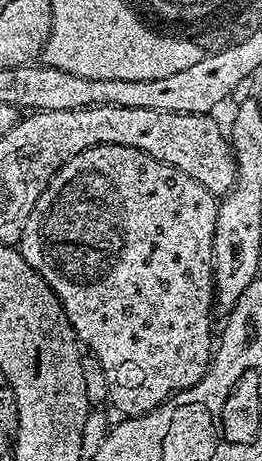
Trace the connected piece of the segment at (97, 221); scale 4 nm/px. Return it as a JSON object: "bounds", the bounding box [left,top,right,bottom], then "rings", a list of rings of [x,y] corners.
{"bounds":[19,144,218,416],"rings":[[[107,144],[87,148],[79,152],[47,184],[47,188],[35,200],[35,208],[31,208],[31,216],[27,216],[25,227],[21,233],[19,249],[21,255],[35,268],[55,293],[63,308],[65,318],[73,328],[78,343],[88,353],[94,354],[103,364],[103,372],[107,376],[109,402],[121,413],[121,416],[136,416],[153,410],[160,402],[165,402],[174,392],[193,386],[200,378],[204,378],[211,361],[211,347],[215,342],[215,326],[213,330],[213,314],[215,315],[215,295],[213,293],[213,241],[215,240],[215,216],[218,199],[203,188],[191,176],[179,172],[179,168],[163,164],[147,152],[139,152],[135,148]]]}

